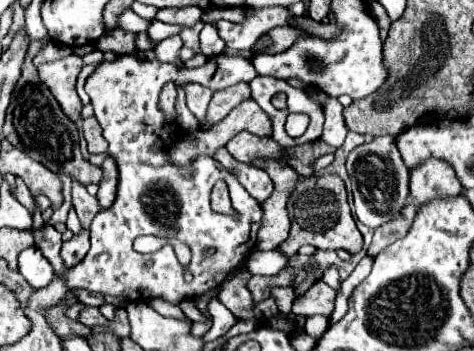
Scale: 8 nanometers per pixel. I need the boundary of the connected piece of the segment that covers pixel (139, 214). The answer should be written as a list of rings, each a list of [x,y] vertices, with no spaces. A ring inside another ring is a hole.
[[[119,55],[115,61],[103,61],[97,65],[97,69],[87,77],[85,81],[85,91],[91,97],[91,105],[95,109],[95,117],[103,127],[103,137],[109,143],[107,153],[113,155],[113,159],[117,161],[119,167],[119,189],[117,189],[117,199],[113,203],[113,207],[109,207],[107,211],[99,211],[91,223],[91,249],[85,255],[85,259],[75,265],[75,267],[67,267],[61,259],[60,251],[62,246],[62,235],[53,225],[43,225],[41,229],[31,229],[33,237],[35,237],[35,247],[41,249],[41,253],[49,259],[49,263],[55,269],[55,275],[59,275],[61,279],[65,279],[65,285],[69,287],[77,287],[77,289],[87,289],[93,293],[103,293],[103,295],[113,295],[113,297],[121,297],[125,301],[147,301],[147,299],[163,299],[169,303],[179,305],[181,301],[187,299],[195,299],[211,289],[215,289],[217,285],[221,285],[221,281],[225,281],[225,277],[237,269],[243,261],[245,261],[245,253],[255,249],[257,243],[257,231],[261,227],[261,215],[263,215],[263,207],[257,199],[253,199],[247,189],[229,173],[225,171],[219,161],[215,161],[213,157],[199,157],[197,161],[193,161],[193,165],[189,169],[173,169],[169,165],[169,157],[167,157],[167,149],[169,145],[173,145],[175,137],[177,137],[177,127],[173,123],[165,123],[163,113],[157,107],[159,101],[159,91],[167,81],[173,81],[175,85],[183,85],[183,83],[201,83],[205,87],[209,87],[211,91],[219,91],[225,89],[229,85],[235,85],[239,81],[253,81],[255,79],[255,69],[253,65],[243,59],[243,57],[225,57],[215,55],[211,57],[201,69],[177,69],[173,65],[167,63],[159,63],[155,61],[145,61],[141,57],[135,55]],[[217,179],[225,179],[229,185],[229,193],[231,193],[231,201],[235,211],[241,213],[241,219],[233,219],[233,217],[225,217],[219,215],[211,209],[209,205],[209,193],[215,185]],[[139,235],[159,235],[159,237],[167,237],[167,239],[179,239],[181,243],[185,243],[193,257],[189,263],[189,273],[193,275],[191,283],[183,281],[183,273],[185,267],[179,263],[175,251],[171,245],[165,245],[163,249],[159,249],[157,253],[137,253],[133,249],[133,241]],[[207,247],[215,247],[215,255],[213,257],[203,257],[203,249]],[[147,259],[153,263],[149,269],[143,267],[147,263]]]

